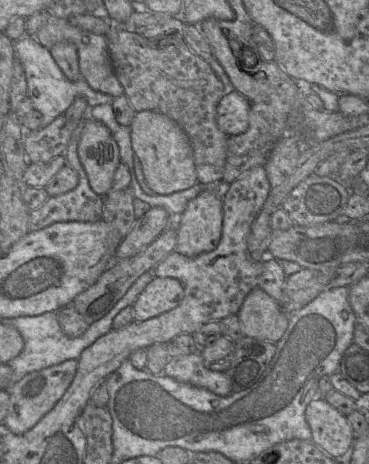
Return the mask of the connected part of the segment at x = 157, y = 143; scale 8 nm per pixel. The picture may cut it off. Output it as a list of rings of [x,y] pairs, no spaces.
[[[140,111],[132,120],[130,133],[134,154],[140,159],[146,183],[155,194],[169,195],[197,183],[190,139],[172,118],[158,111]]]

